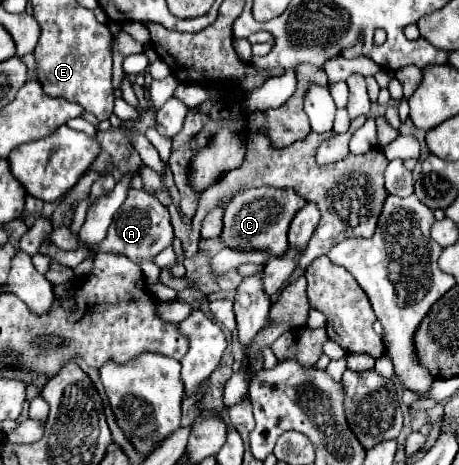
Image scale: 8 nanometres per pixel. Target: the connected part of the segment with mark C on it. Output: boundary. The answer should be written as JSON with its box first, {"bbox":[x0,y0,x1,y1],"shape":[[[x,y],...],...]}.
{"bbox":[220,187,306,257],"shape":[[[258,187],[248,189],[236,195],[224,209],[224,227],[220,239],[226,247],[238,251],[252,251],[260,249],[266,251],[270,257],[282,257],[288,249],[288,227],[294,215],[306,205],[294,189],[276,189],[276,187]]]}

